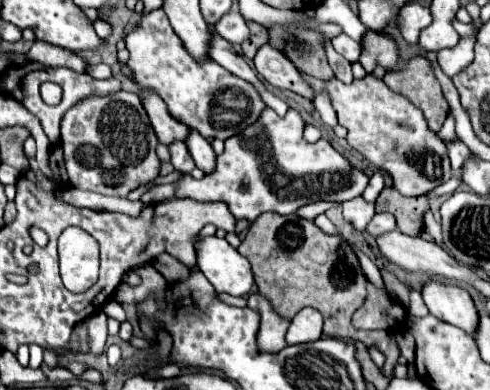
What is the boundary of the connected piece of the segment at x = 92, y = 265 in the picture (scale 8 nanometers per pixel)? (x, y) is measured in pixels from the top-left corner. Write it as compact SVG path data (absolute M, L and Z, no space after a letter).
M71 226L61 233L58 256L63 285L71 293L84 292L98 280L99 245L81 228Z

